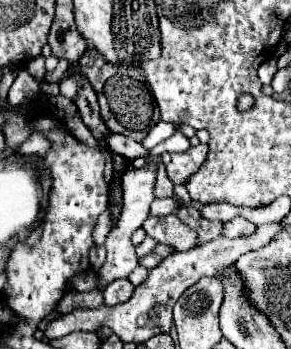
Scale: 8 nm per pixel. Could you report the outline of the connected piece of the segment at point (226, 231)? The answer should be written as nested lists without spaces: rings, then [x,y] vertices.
[[[234,217],[232,221],[224,223],[222,227],[222,235],[228,239],[236,239],[236,237],[248,237],[256,231],[256,225],[252,225],[248,219],[244,217]]]

